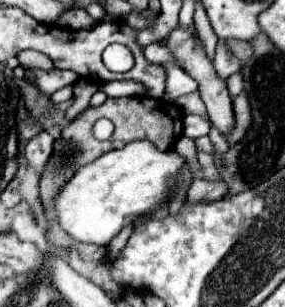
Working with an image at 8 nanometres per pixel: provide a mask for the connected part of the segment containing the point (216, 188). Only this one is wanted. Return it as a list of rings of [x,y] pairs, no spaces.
[[[194,178],[186,202],[188,204],[200,204],[200,202],[212,202],[220,200],[228,192],[228,186],[224,182],[208,182],[204,178]]]

